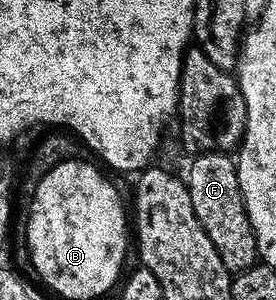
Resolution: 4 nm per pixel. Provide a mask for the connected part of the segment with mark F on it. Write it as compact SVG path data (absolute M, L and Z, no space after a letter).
M207 151L195 156L191 162L188 175L186 174L190 205L194 205L194 213L206 237L210 237L214 249L218 249L218 257L222 257L222 265L226 265L230 273L253 267L258 261L256 238L238 185L240 173L235 158L222 151Z

